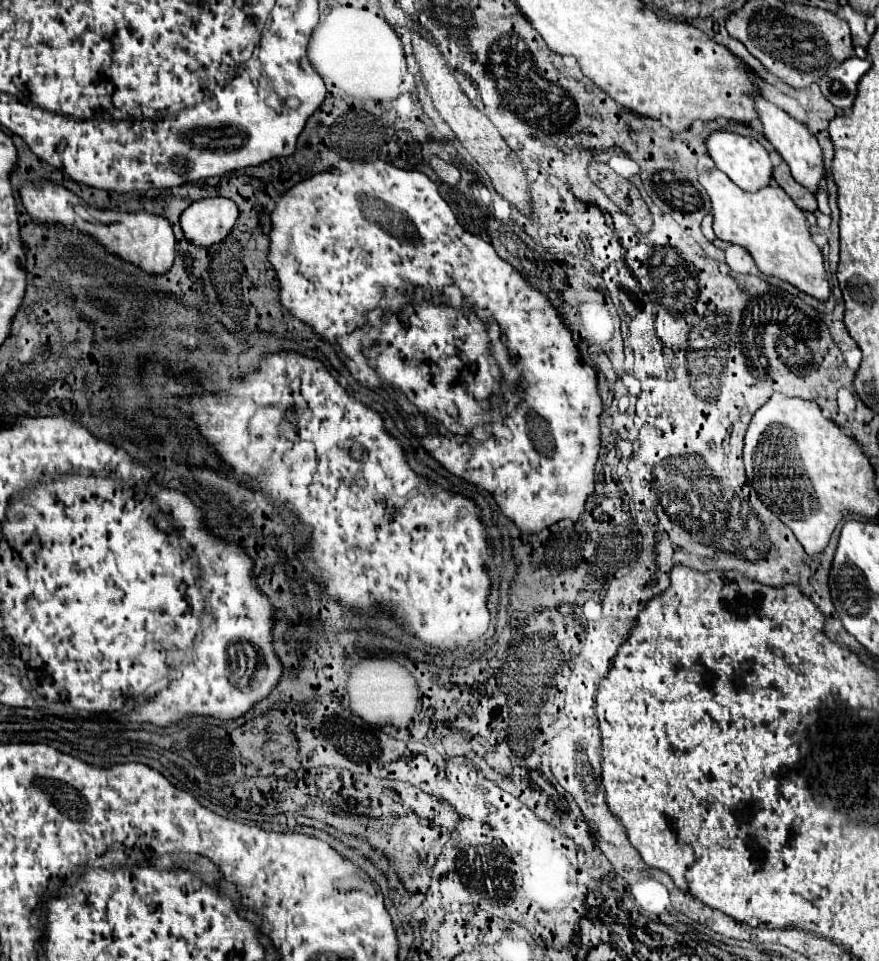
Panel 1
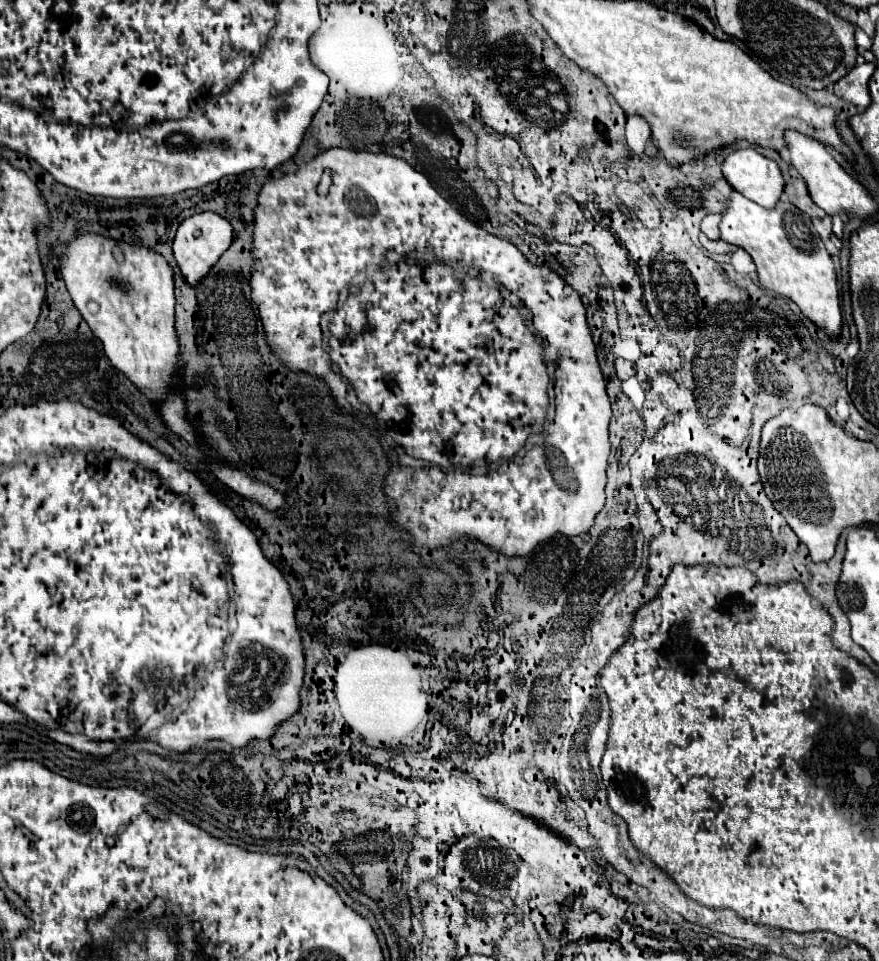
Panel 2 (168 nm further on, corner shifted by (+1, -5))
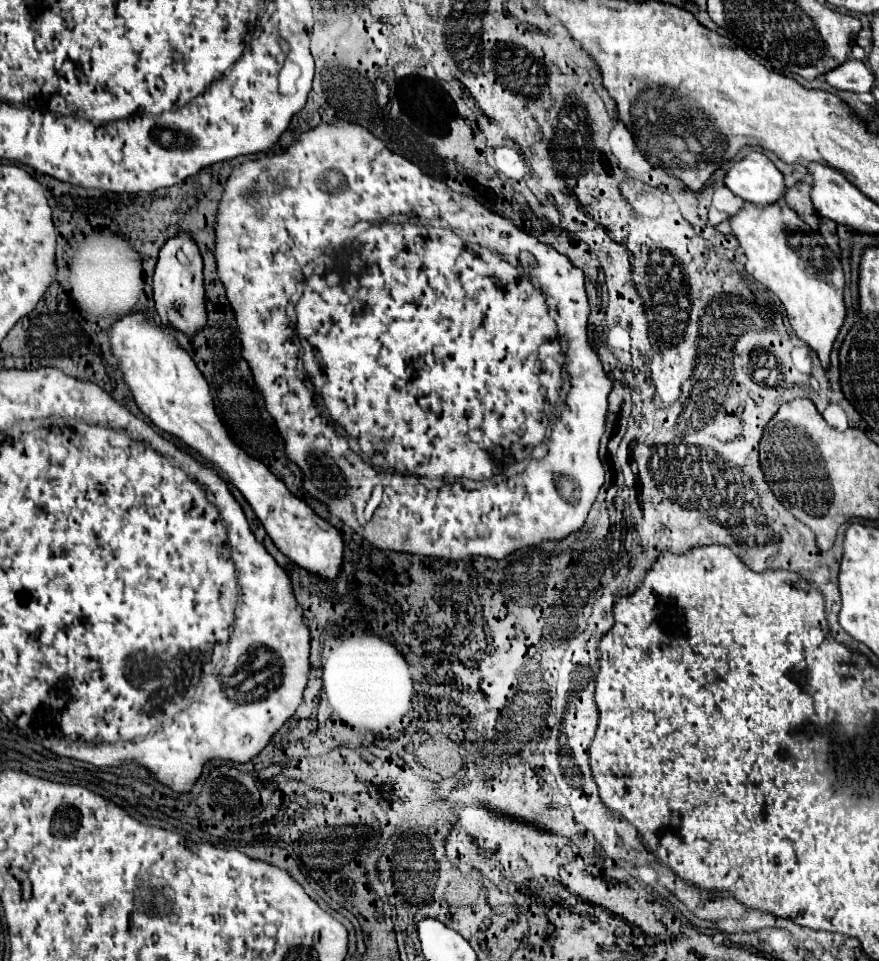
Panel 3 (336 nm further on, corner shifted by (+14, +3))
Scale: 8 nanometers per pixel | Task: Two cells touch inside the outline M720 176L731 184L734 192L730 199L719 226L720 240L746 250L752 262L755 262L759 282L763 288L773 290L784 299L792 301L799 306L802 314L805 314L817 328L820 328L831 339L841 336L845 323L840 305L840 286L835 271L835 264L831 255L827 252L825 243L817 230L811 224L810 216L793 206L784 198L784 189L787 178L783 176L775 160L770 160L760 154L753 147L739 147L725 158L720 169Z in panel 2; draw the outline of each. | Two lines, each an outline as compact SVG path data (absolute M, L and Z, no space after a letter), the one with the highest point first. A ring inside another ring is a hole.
M739 147L725 158L720 169L720 176L731 184L734 191L739 192L762 206L762 208L773 208L779 199L784 198L784 189L787 178L783 176L775 160L770 160L760 154L753 147Z
M734 191L722 213L720 240L746 250L756 264L763 288L797 304L802 314L817 328L829 338L836 339L841 336L841 327L845 323L840 305L840 286L831 255L811 223L810 216L786 198L779 199L776 206L768 209Z

